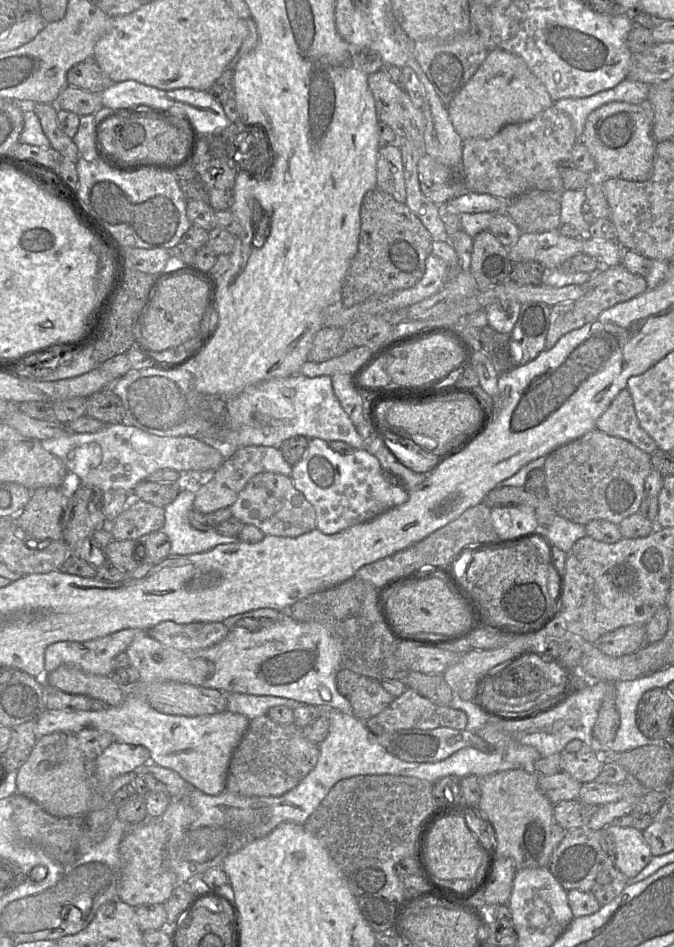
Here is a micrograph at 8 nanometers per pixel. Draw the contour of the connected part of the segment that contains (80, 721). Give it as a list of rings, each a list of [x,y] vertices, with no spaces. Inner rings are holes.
[[[127,694],[120,705],[109,706],[102,711],[44,711],[36,720],[37,738],[59,731],[76,733],[83,728],[95,728],[111,733],[115,741],[141,745],[150,752],[151,762],[176,771],[194,788],[208,795],[218,795],[225,790],[226,777],[232,754],[248,729],[250,720],[239,713],[223,711],[212,715],[182,716],[165,714],[155,710],[140,696]]]

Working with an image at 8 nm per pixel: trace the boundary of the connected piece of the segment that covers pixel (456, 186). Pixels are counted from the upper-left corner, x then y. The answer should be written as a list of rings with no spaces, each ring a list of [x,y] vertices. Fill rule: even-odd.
[[[423,153],[417,166],[422,193],[437,205],[468,193],[462,164],[447,166]]]

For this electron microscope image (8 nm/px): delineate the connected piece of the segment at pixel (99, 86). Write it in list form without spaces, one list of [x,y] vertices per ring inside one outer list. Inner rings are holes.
[[[86,59],[67,72],[68,86],[92,93],[102,93],[115,84],[93,59]]]

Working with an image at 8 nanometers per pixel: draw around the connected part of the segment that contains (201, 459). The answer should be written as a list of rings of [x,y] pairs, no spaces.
[[[123,423],[104,424],[100,431],[94,433],[77,433],[66,428],[59,436],[41,442],[47,451],[62,460],[76,483],[98,488],[102,492],[122,489],[131,493],[140,482],[158,470],[169,468],[178,472],[216,471],[226,460],[219,451],[195,437],[160,437]]]

